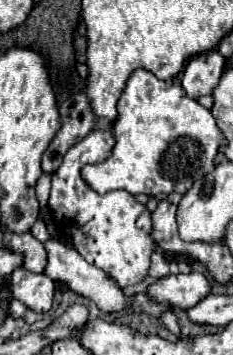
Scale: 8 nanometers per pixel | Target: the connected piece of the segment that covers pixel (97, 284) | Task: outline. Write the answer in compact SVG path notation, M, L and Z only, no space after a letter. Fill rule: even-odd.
M45 243L43 247L47 247L47 267L43 271L43 275L51 277L53 281L63 281L67 283L77 295L83 295L85 299L97 303L99 309L107 311L107 313L115 313L115 311L121 311L125 309L133 297L125 295L115 283L111 277L107 277L103 271L99 271L97 267L89 265L73 247L67 247L63 243Z

